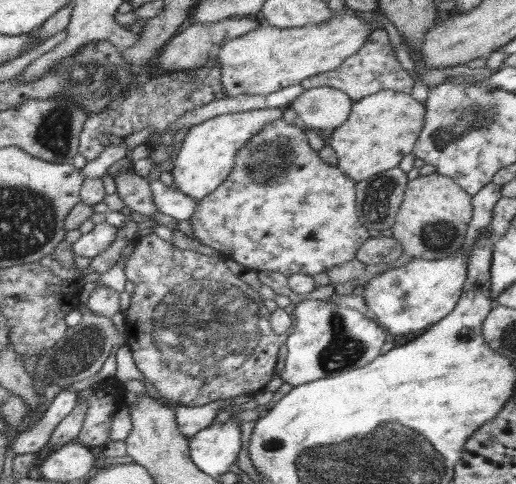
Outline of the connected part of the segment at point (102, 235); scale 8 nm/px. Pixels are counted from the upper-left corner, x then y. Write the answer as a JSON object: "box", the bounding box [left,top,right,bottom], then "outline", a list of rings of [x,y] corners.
{"box":[72,222,116,262],"outline":[[[107,222],[96,224],[90,232],[82,234],[78,241],[72,244],[72,253],[75,257],[88,257],[94,262],[98,254],[110,248],[116,236],[115,226]]]}

